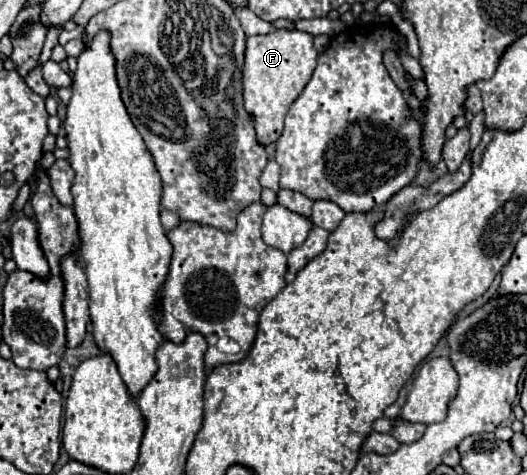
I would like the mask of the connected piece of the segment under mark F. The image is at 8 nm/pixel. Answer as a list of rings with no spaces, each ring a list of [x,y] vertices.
[[[275,30],[267,36],[247,38],[243,64],[243,98],[245,110],[255,118],[255,132],[261,146],[267,146],[283,132],[283,118],[289,106],[303,92],[317,66],[319,52],[313,46],[313,36],[299,30]]]

